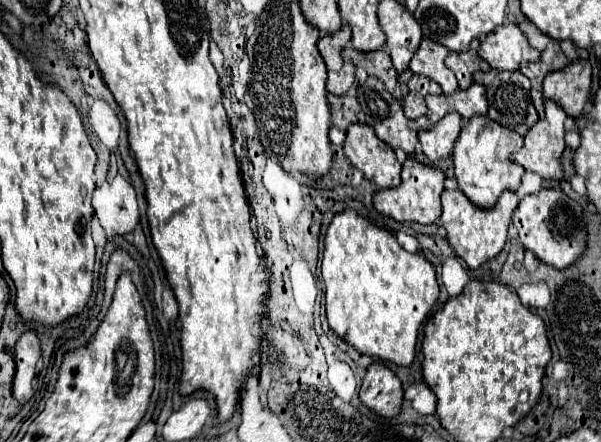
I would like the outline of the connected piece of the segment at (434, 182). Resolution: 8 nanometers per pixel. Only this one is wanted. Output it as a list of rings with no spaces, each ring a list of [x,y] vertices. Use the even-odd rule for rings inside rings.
[[[407,158],[405,164],[403,164],[403,182],[401,182],[401,186],[375,192],[373,204],[383,216],[393,218],[395,222],[433,224],[441,216],[439,196],[443,192],[443,180],[445,180],[445,174],[441,170],[431,168],[427,164],[421,164],[421,162],[415,162],[413,158]]]

